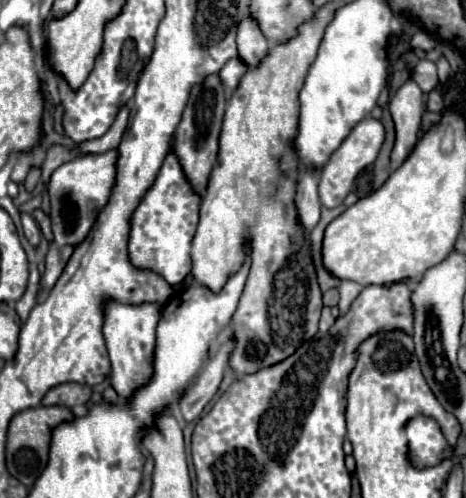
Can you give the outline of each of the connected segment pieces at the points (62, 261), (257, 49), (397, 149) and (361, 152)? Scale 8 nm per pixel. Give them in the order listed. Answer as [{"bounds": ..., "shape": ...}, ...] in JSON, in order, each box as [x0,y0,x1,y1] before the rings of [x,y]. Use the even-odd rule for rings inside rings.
[{"bounds":[41,149,119,289],"shape":[[[117,149],[101,153],[101,155],[79,155],[53,171],[47,185],[49,205],[51,205],[49,219],[51,219],[51,229],[53,229],[53,241],[49,245],[49,253],[45,259],[47,269],[45,269],[45,275],[41,277],[41,289],[51,289],[55,285],[69,257],[73,255],[75,247],[83,243],[83,239],[93,229],[97,215],[105,209],[117,181],[117,159],[119,159]]]},{"bounds":[237,15,269,65],"shape":[[[245,15],[237,27],[237,49],[239,57],[245,59],[247,65],[257,65],[261,55],[269,49],[269,43],[253,15]]]},{"bounds":[389,79,423,169],"shape":[[[407,79],[403,87],[389,101],[389,111],[395,121],[397,141],[391,153],[391,167],[397,169],[409,157],[419,141],[419,127],[423,115],[423,93],[413,79]]]},{"bounds":[319,117,385,207],"shape":[[[367,117],[361,123],[357,123],[357,127],[349,133],[349,137],[341,143],[341,147],[331,155],[329,163],[323,167],[321,171],[321,179],[319,179],[319,199],[325,207],[337,207],[343,203],[343,199],[349,195],[355,177],[359,175],[361,169],[365,169],[367,165],[371,165],[381,149],[385,141],[385,129],[381,125],[379,119]]]}]

